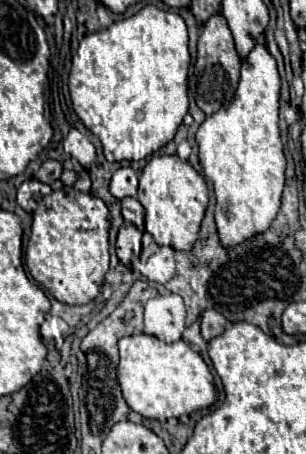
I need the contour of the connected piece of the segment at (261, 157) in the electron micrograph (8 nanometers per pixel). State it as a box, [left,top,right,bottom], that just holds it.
[199,41,285,247]

